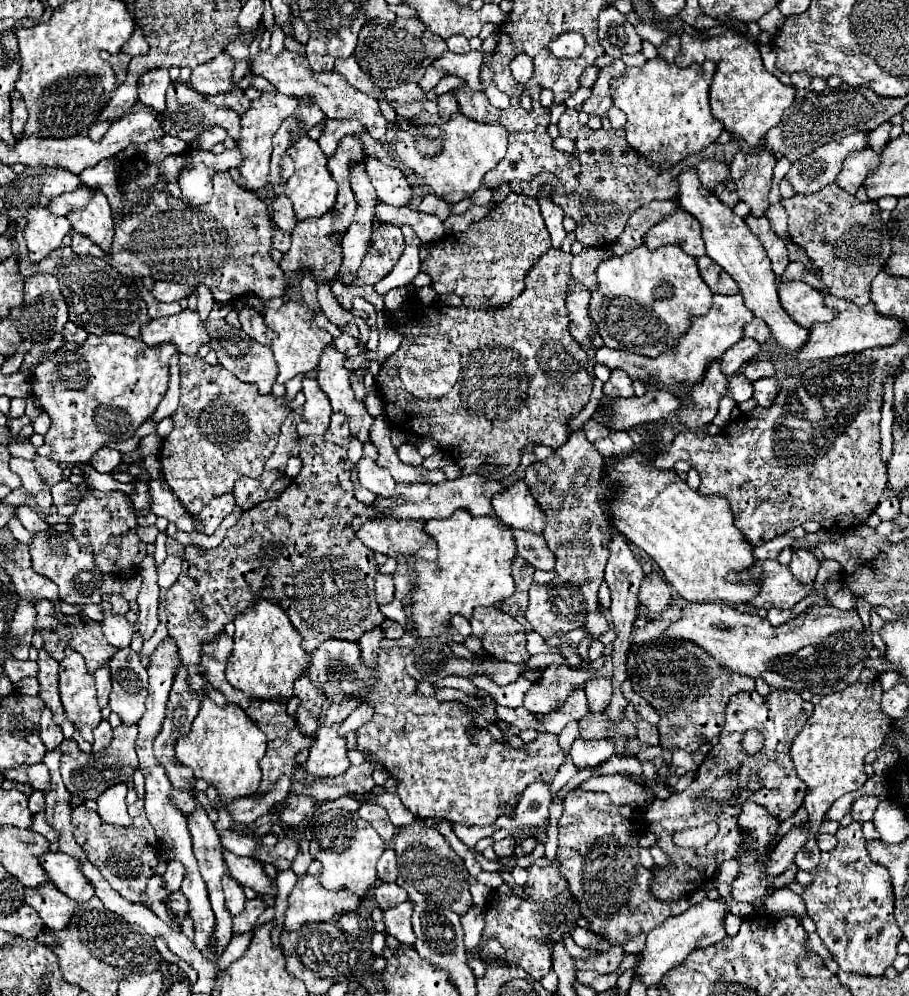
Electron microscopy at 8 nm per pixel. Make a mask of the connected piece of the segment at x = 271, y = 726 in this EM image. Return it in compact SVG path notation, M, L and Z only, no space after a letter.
M247 698L245 702L241 702L241 708L247 712L247 716L251 716L253 722L257 722L259 730L267 736L267 754L263 756L261 762L261 770L263 770L263 778L261 778L261 786L259 792L253 794L251 798L261 798L263 794L267 794L277 778L281 776L289 776L293 780L291 786L309 786L307 784L307 770L303 764L299 764L295 760L295 756L303 750L303 748L311 748L315 744L315 736L303 736L297 728L297 720L295 716L291 716L287 712L287 704L277 702L277 700L257 700L257 698Z

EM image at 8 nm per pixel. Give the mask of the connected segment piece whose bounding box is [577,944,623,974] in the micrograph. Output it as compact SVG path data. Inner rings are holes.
M615 944L607 952L601 952L597 956L597 960L593 960L593 962L587 962L587 960L577 960L577 962L579 962L579 970L597 970L601 974L609 974L619 968L621 956L623 956L623 948Z

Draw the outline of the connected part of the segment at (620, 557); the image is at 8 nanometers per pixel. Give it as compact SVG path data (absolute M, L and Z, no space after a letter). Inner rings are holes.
M609 520L609 528L611 528L611 544L609 544L609 558L607 558L607 566L605 566L605 582L609 584L609 590L611 590L611 620L613 620L613 628L617 630L617 638L613 640L613 652L611 652L611 658L613 658L613 664L615 664L615 670L613 670L613 678L611 678L611 684L613 684L613 698L605 710L605 714L613 720L621 718L623 716L623 706L627 706L627 700L621 692L621 684L623 680L627 678L627 672L625 672L625 662L627 662L627 650L629 650L629 644L631 644L631 632L633 632L633 620L637 618L635 614L635 606L637 606L637 594L639 594L639 586L645 578L643 570L641 570L641 562L635 560L635 556L629 552L629 546L627 546L627 540L623 538L623 534L619 534L613 526L613 522Z

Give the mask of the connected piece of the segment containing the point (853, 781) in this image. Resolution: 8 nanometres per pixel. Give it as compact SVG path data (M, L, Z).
M865 668L855 684L847 686L843 692L823 696L803 730L793 740L791 760L795 762L797 776L807 786L803 806L809 812L811 822L819 824L837 798L847 792L855 792L865 784L867 774L863 770L863 758L871 750L881 748L893 722L879 708L881 694L883 688L879 672L875 668Z

